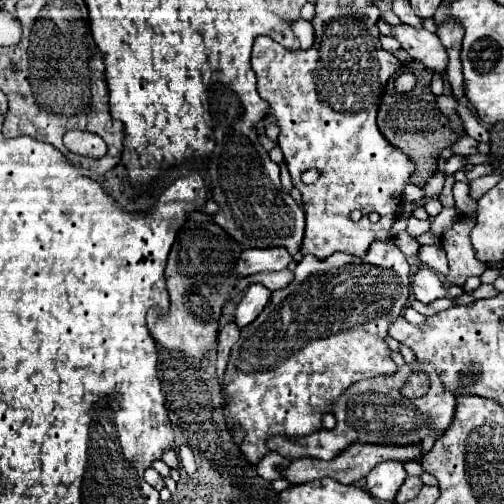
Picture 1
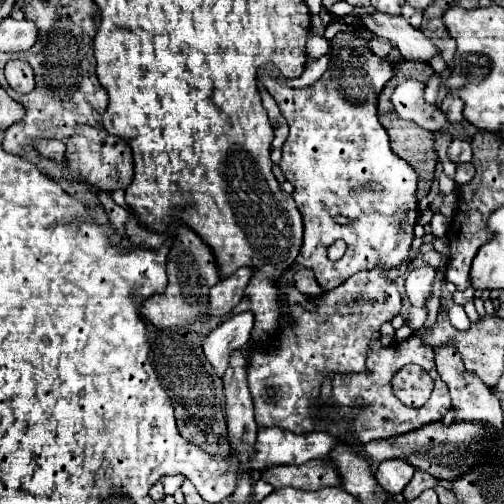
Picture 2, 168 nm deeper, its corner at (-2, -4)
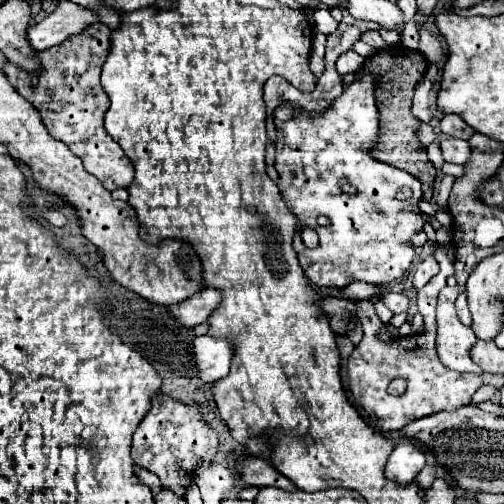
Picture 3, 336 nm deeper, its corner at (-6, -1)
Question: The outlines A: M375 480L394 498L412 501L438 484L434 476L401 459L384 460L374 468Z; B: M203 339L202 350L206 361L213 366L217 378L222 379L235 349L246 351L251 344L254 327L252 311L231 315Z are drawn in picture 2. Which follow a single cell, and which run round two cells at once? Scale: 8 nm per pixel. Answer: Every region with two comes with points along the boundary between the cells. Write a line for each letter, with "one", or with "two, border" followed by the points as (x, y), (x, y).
A: two, border (416, 469), (401, 491), (400, 497)
B: one

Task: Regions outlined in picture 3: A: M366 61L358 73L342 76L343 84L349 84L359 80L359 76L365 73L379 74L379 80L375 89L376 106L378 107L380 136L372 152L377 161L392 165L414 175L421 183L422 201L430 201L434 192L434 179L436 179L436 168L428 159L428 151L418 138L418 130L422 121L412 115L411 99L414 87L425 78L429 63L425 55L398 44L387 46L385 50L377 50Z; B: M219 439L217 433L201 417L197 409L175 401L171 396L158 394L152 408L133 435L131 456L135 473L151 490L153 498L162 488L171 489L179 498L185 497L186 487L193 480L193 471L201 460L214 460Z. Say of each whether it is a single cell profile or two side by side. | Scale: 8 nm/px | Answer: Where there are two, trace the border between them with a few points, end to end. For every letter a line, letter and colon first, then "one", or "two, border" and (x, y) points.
A: one
B: two, border (135, 466), (138, 465), (151, 471), (159, 479), (163, 487)

